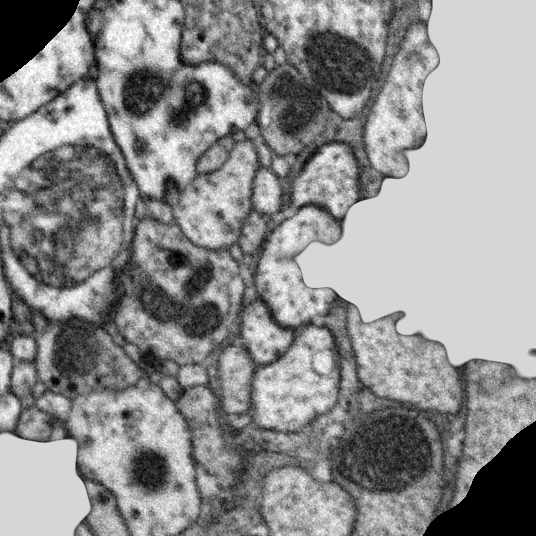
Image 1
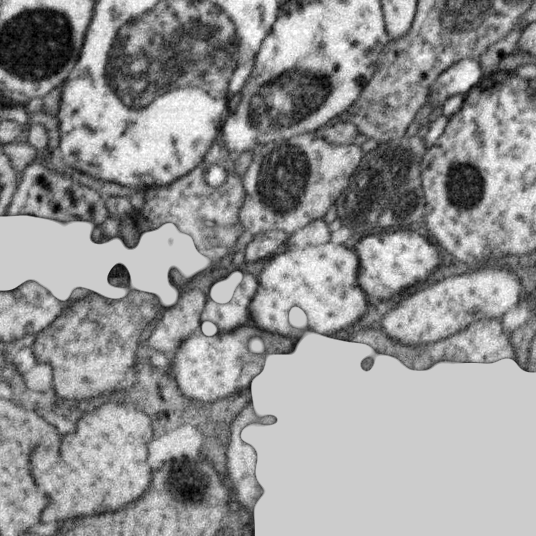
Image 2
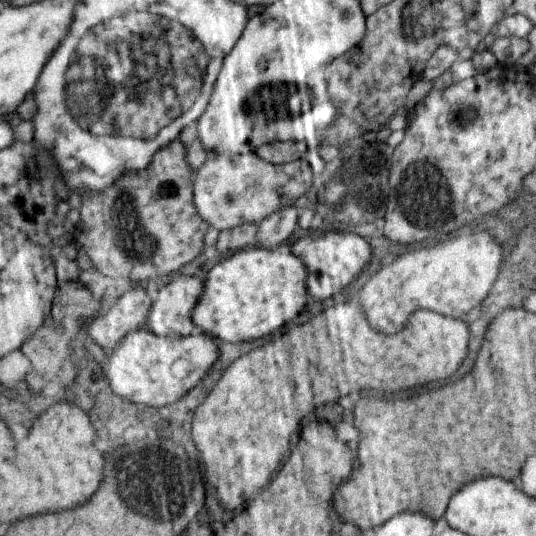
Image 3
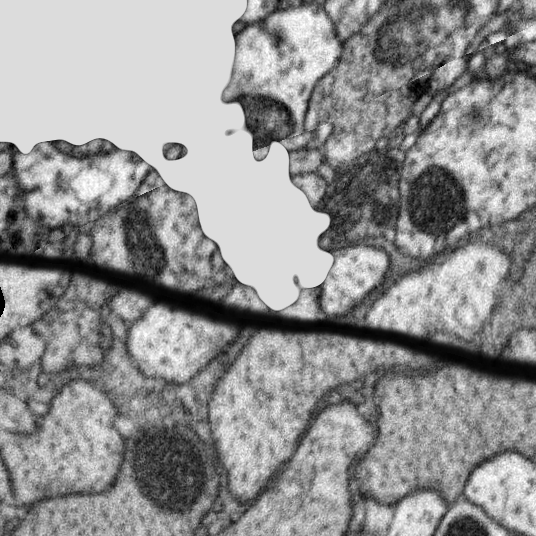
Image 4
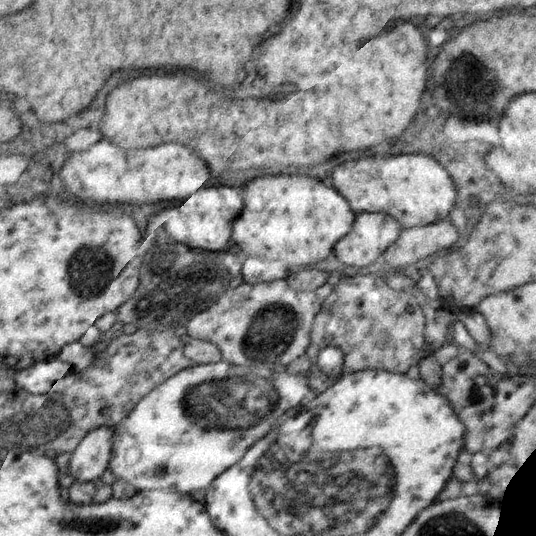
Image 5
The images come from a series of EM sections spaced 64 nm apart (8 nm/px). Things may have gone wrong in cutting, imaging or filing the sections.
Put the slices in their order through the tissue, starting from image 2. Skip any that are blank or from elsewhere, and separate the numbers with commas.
2, 5, 4, 3, 1

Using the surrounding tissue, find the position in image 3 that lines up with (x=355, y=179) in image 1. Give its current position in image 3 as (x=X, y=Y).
(x=346, y=276)

